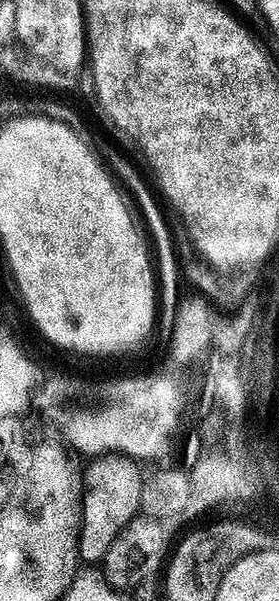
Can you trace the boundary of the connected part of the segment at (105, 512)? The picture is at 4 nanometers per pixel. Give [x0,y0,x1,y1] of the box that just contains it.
[78,453,142,564]

